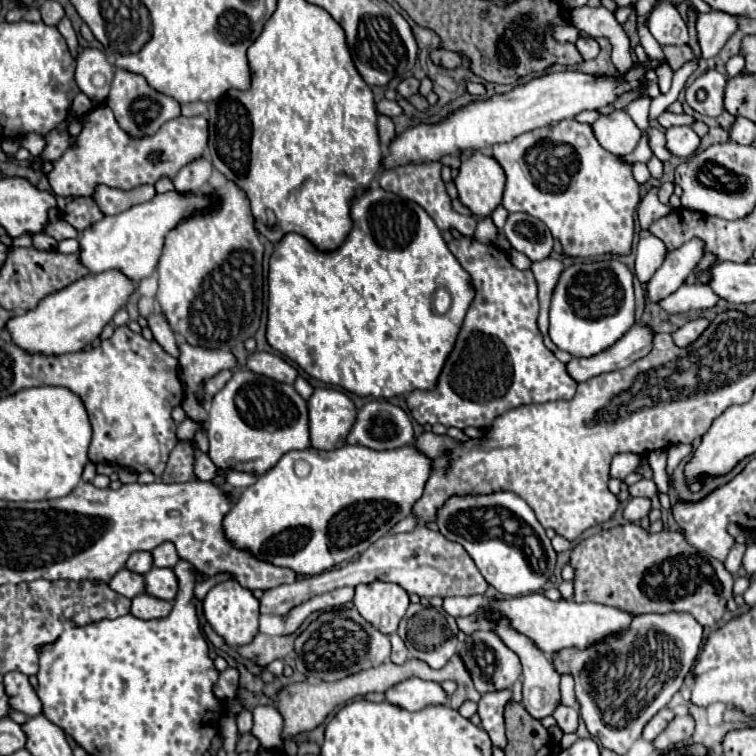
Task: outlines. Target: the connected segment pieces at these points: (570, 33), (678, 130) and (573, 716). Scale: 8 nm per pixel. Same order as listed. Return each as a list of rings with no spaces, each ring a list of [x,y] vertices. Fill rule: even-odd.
[[[560,25],[560,27],[550,27],[550,31],[552,31],[552,35],[560,41],[560,43],[564,43],[564,41],[576,41],[578,37],[580,37],[580,29],[576,29],[574,25]]]
[[[670,127],[666,129],[666,139],[668,149],[676,157],[690,157],[700,145],[700,137],[694,133],[692,127]]]
[[[560,705],[554,711],[554,719],[558,721],[558,725],[564,733],[576,733],[576,729],[578,729],[578,711],[576,709]]]

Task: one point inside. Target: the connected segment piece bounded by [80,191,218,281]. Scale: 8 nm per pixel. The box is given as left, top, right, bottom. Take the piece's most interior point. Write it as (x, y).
(132, 241)

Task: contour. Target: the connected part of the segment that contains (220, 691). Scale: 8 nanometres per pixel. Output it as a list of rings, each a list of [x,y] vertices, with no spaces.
[[[228,667],[228,669],[220,675],[218,683],[214,685],[216,697],[222,699],[222,701],[234,699],[234,697],[236,697],[236,691],[238,691],[238,679],[240,679],[240,671],[238,671],[236,667]]]

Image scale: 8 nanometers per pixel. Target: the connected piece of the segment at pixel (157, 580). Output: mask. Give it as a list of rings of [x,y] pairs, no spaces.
[[[152,567],[144,575],[144,579],[146,579],[146,593],[150,593],[152,597],[166,599],[166,601],[176,599],[178,577],[176,577],[174,569],[156,569],[156,567]]]

